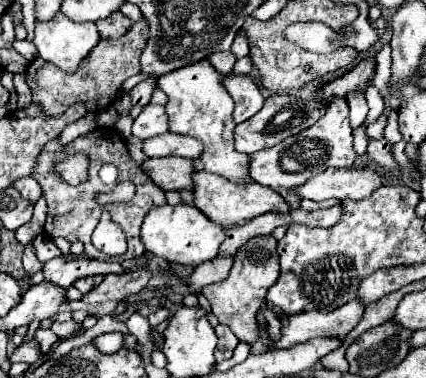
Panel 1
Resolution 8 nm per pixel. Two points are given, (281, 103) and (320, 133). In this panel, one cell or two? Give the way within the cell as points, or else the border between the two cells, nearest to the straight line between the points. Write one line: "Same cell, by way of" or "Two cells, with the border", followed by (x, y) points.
Two cells, with the border (272, 146), (291, 136), (299, 135), (303, 130), (318, 123), (325, 115), (329, 102)

